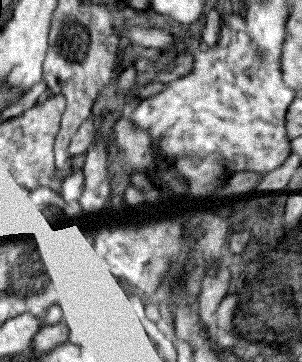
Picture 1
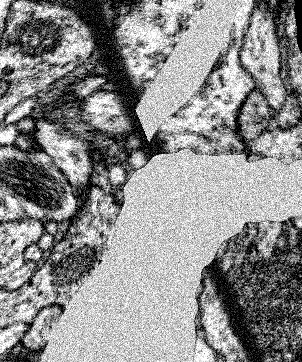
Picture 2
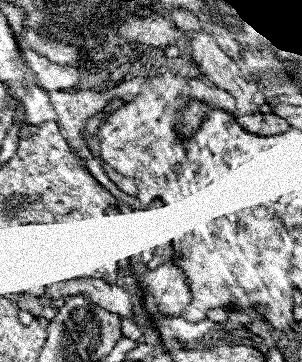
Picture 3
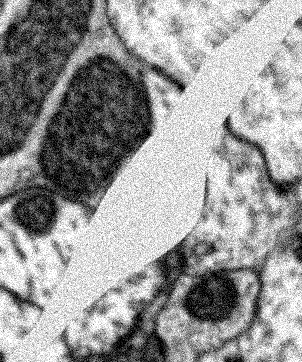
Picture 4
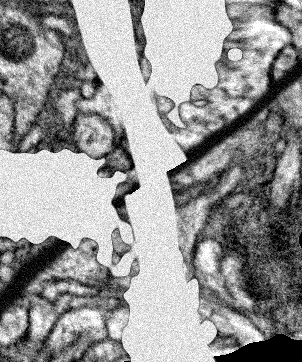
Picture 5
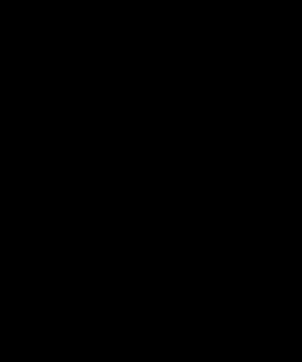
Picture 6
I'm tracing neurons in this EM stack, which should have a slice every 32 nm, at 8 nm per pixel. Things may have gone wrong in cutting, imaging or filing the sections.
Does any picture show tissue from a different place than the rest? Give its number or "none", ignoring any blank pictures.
4

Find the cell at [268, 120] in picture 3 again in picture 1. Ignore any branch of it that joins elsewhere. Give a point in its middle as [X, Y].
[299, 119]

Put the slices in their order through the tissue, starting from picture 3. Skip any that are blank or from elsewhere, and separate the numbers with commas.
3, 5, 2, 1

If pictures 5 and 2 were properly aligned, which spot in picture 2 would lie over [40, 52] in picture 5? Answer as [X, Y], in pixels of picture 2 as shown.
[68, 48]

